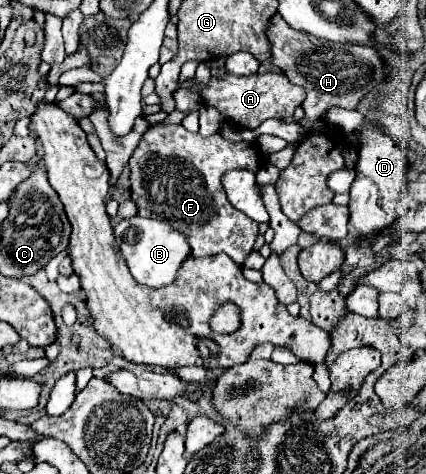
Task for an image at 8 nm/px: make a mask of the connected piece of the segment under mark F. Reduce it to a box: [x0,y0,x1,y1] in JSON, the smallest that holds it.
[128,123,260,263]

